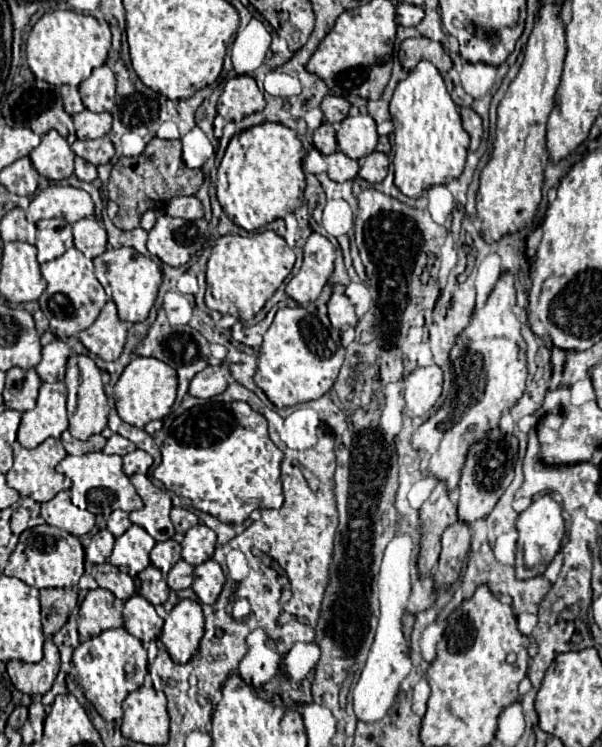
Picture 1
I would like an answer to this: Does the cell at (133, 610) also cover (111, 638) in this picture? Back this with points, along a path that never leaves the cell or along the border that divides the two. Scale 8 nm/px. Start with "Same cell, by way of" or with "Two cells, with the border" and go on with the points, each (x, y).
Two cells, with the border (123, 626), (124, 629), (126, 629), (126, 631), (130, 633), (130, 635), (133, 635), (134, 637), (136, 637), (136, 639), (139, 639), (143, 643)

